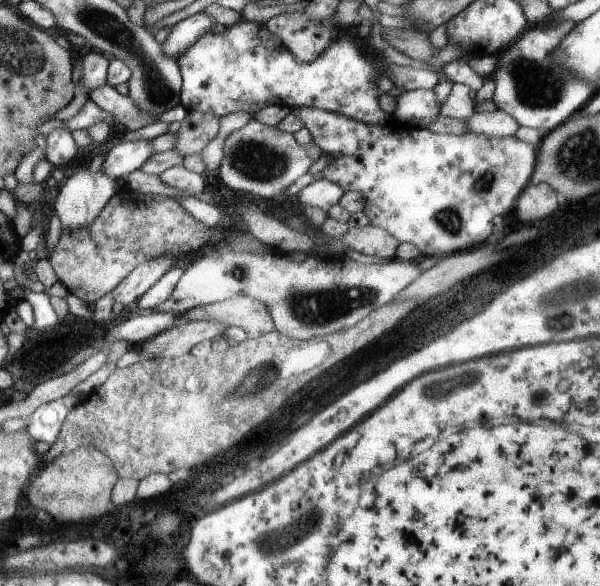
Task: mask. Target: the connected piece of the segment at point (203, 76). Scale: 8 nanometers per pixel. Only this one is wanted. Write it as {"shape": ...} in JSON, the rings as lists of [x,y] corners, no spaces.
{"shape":[[[242,19],[233,23],[228,29],[225,35],[216,35],[211,33],[211,31],[207,31],[205,34],[202,34],[198,39],[195,39],[191,46],[188,46],[182,53],[179,53],[179,56],[176,56],[175,60],[177,66],[179,67],[182,85],[179,93],[180,105],[186,111],[201,111],[202,113],[213,113],[217,117],[226,115],[231,112],[242,112],[253,114],[266,106],[272,104],[284,104],[288,105],[289,108],[291,106],[300,106],[303,107],[313,107],[316,109],[326,110],[329,112],[339,113],[347,118],[352,118],[353,120],[363,122],[363,124],[368,125],[377,125],[380,128],[383,126],[388,126],[390,122],[392,122],[391,116],[387,113],[384,113],[379,109],[379,104],[377,103],[378,97],[381,94],[376,87],[376,80],[379,76],[379,70],[377,68],[373,68],[371,66],[371,54],[367,56],[367,48],[365,48],[365,44],[361,46],[357,46],[355,44],[355,40],[351,38],[351,36],[345,36],[345,33],[351,32],[342,32],[337,33],[335,42],[330,43],[326,46],[325,50],[319,54],[315,59],[312,60],[311,63],[299,63],[295,56],[293,56],[292,52],[285,46],[285,43],[279,36],[271,34],[270,30],[267,30],[267,27],[264,24],[246,21]]]}

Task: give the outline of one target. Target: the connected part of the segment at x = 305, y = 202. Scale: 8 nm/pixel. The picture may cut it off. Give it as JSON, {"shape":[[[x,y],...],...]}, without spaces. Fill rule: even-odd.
{"shape":[[[327,179],[315,180],[297,192],[297,200],[305,207],[317,207],[327,212],[333,206],[344,190]]]}

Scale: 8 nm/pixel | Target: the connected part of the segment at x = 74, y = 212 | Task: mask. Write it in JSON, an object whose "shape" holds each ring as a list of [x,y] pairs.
{"shape":[[[83,168],[71,174],[61,184],[53,202],[53,214],[59,219],[60,226],[68,230],[88,227],[99,216],[100,210],[108,204],[109,198],[116,193],[117,186],[114,180],[101,169],[96,172],[87,172],[87,169]]]}

